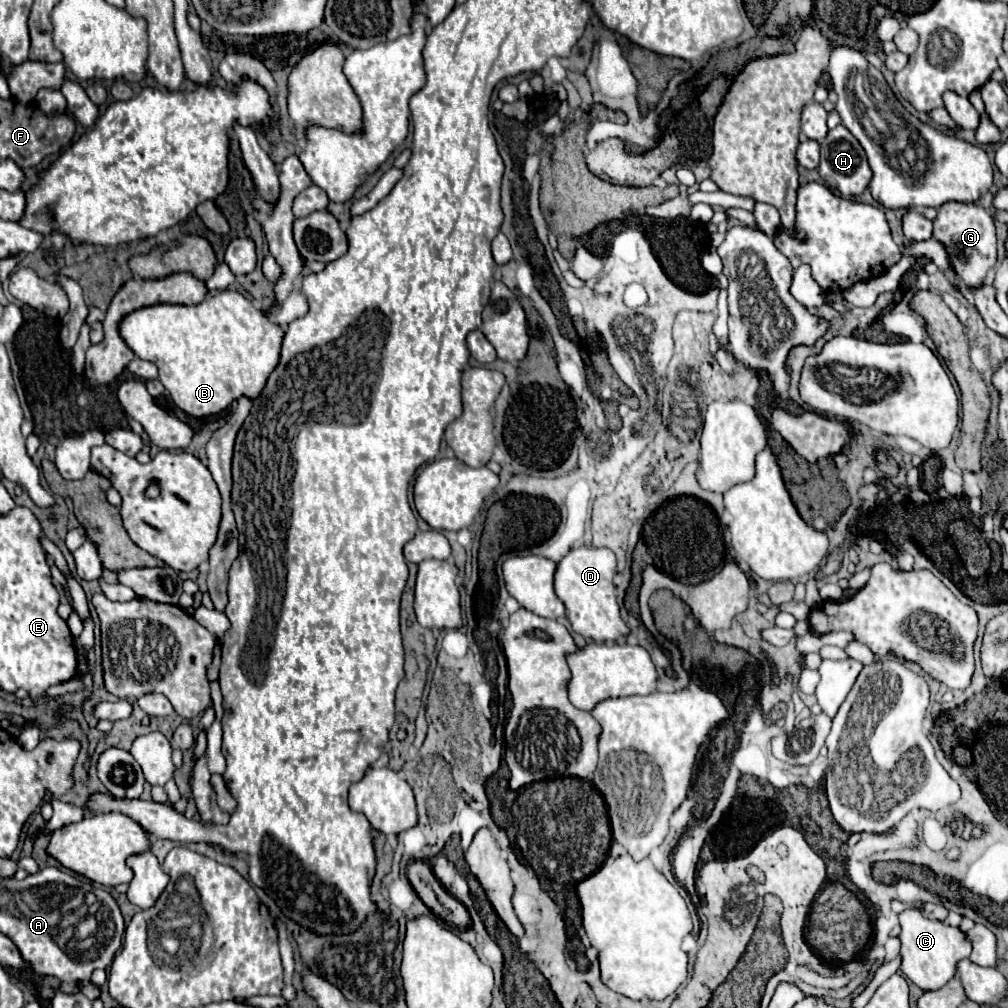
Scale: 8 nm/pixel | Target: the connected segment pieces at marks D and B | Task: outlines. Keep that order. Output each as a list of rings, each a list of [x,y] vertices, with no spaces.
[[[578,547],[572,549],[556,569],[554,577],[554,587],[556,595],[560,601],[566,605],[566,617],[576,633],[580,633],[584,639],[592,639],[596,643],[608,643],[608,641],[618,641],[630,633],[626,623],[620,617],[620,607],[616,603],[616,585],[614,585],[614,575],[616,575],[616,555],[610,549],[594,549],[594,547]]]
[[[218,291],[206,295],[198,305],[154,305],[144,307],[120,325],[126,345],[146,361],[158,365],[160,383],[170,393],[176,407],[190,417],[210,417],[230,407],[240,397],[254,401],[268,375],[280,361],[284,329],[270,321],[242,293]]]

